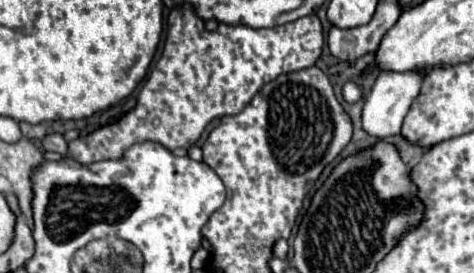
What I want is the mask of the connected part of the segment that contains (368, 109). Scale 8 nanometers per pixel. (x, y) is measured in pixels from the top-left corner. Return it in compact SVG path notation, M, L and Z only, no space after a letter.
M380 71L370 95L366 97L364 109L362 109L362 129L376 139L386 139L390 135L398 135L402 129L402 121L412 105L412 101L416 99L416 95L420 93L422 81L424 81L426 73L424 71Z

